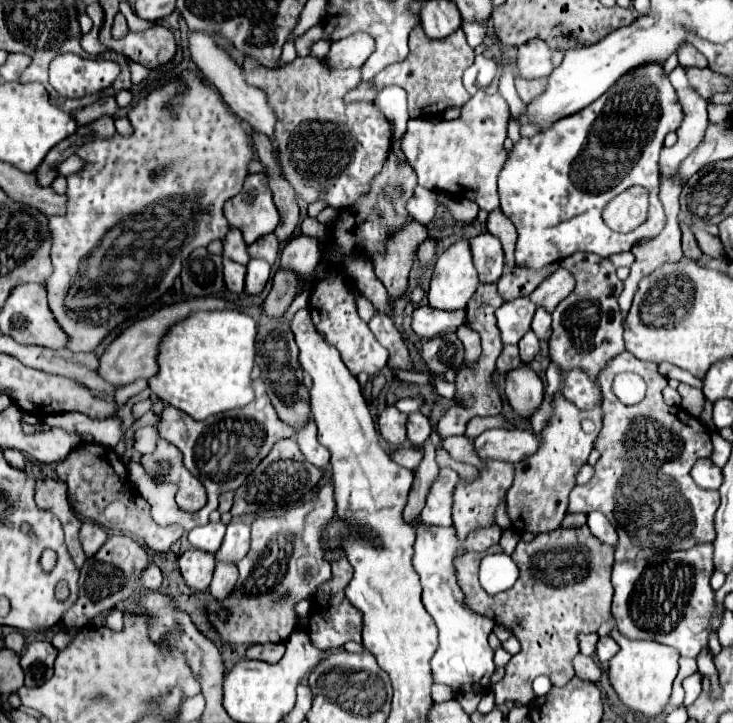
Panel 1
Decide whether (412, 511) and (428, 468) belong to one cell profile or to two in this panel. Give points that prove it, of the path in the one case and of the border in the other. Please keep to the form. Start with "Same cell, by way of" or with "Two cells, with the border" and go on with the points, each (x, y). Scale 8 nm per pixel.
Same cell, by way of (421, 490)

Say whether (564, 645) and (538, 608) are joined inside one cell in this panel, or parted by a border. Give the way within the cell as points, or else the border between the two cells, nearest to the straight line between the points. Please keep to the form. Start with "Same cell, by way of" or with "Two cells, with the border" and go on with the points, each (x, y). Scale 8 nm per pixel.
Same cell, by way of (551, 649), (544, 644)

